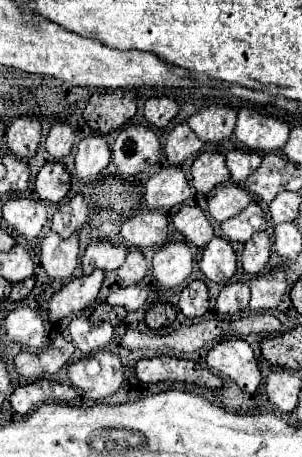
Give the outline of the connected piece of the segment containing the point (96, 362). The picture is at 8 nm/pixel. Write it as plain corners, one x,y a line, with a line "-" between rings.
97,352
73,362
67,368
73,388
85,392
87,398
101,400
117,392
124,383
124,367
113,352

